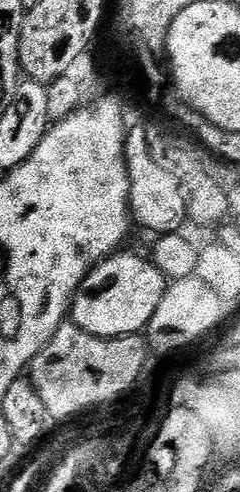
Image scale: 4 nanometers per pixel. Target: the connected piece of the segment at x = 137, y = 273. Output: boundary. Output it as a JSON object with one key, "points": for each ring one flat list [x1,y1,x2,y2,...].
{"points":[[114,253,101,260,89,271,89,276,81,282,81,290,73,297,71,321,79,329,97,335,101,339,118,339,124,335,141,335,152,317,167,286,166,276,162,275,156,262,144,259,141,255,121,255]]}

